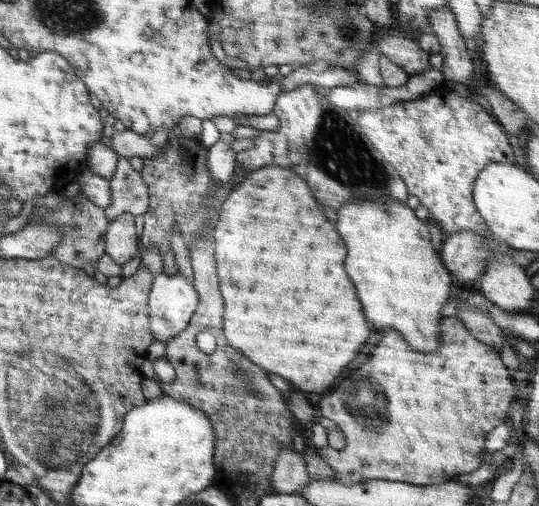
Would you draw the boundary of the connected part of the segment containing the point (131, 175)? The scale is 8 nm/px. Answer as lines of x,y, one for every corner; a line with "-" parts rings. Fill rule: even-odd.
120,157
113,178
110,205
104,210
108,223
122,213
144,215
149,208
149,193
146,182
130,165
129,158

